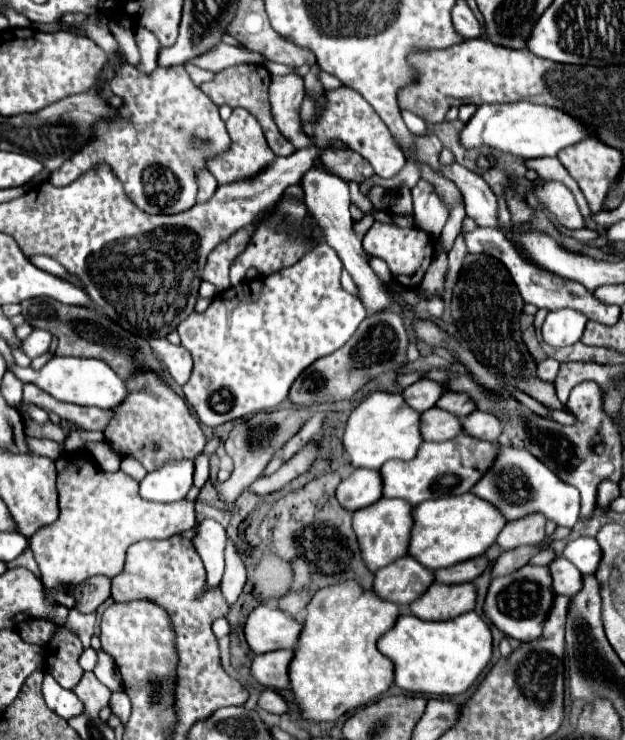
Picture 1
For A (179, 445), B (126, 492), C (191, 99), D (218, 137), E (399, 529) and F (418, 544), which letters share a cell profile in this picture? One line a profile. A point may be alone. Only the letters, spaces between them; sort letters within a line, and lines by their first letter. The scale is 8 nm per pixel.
A
B
C D
E
F

